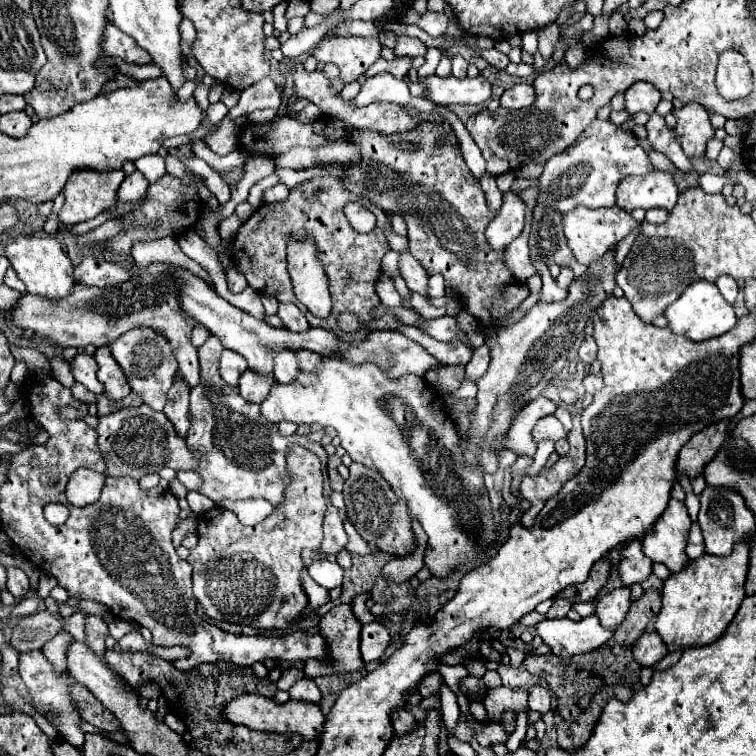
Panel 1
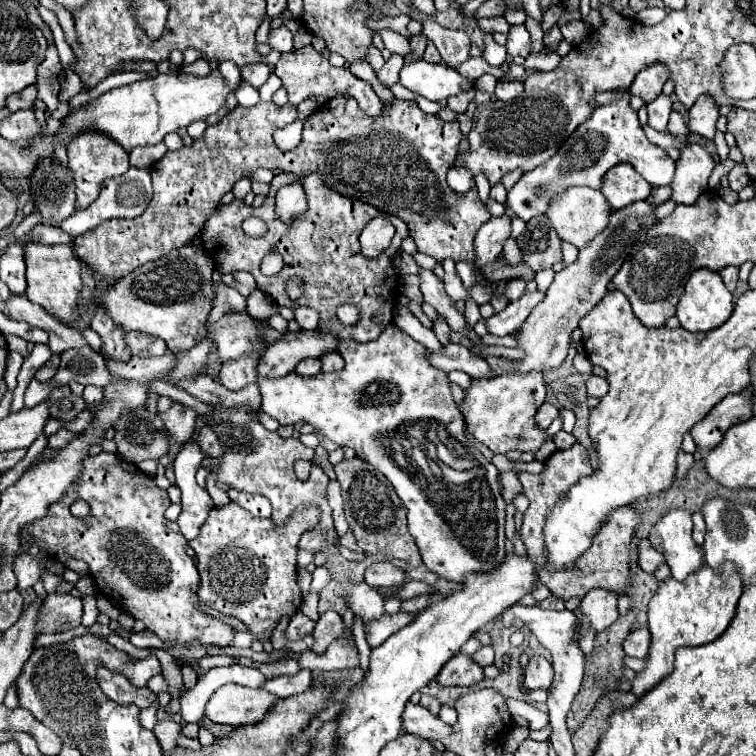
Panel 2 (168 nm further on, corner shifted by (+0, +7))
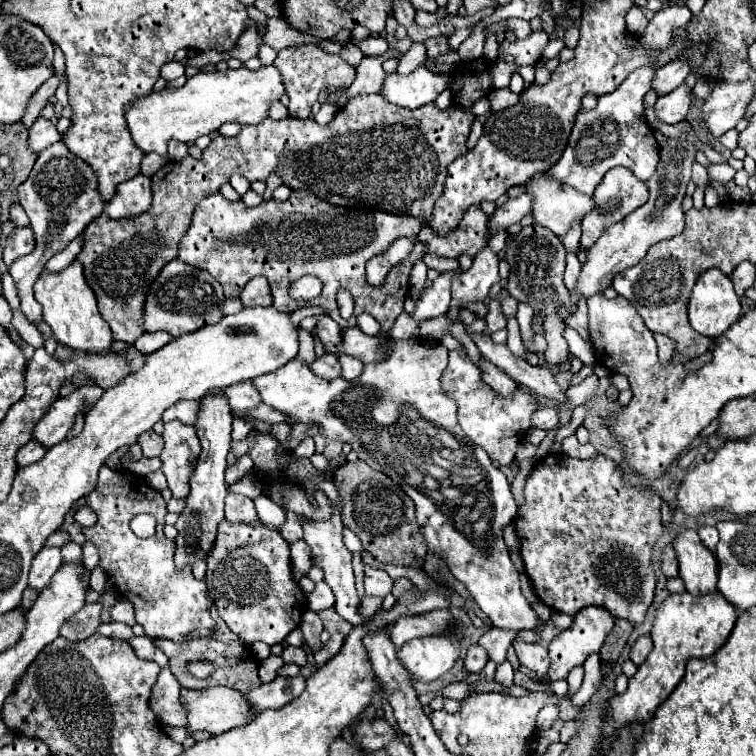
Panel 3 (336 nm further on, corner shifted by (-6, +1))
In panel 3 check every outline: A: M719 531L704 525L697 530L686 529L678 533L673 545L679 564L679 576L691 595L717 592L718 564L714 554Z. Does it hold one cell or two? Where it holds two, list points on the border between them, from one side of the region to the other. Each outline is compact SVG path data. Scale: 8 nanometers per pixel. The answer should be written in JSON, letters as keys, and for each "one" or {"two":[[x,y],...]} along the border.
{"A":{"two":[[697,530],[696,532],[701,542],[713,552]]}}

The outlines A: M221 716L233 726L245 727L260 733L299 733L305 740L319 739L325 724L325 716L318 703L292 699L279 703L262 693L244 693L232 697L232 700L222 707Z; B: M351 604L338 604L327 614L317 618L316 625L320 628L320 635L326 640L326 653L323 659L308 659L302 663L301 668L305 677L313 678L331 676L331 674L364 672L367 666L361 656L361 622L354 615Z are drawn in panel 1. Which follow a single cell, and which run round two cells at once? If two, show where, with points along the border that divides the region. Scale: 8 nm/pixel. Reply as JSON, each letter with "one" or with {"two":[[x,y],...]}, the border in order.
{"A":"one","B":"one"}

